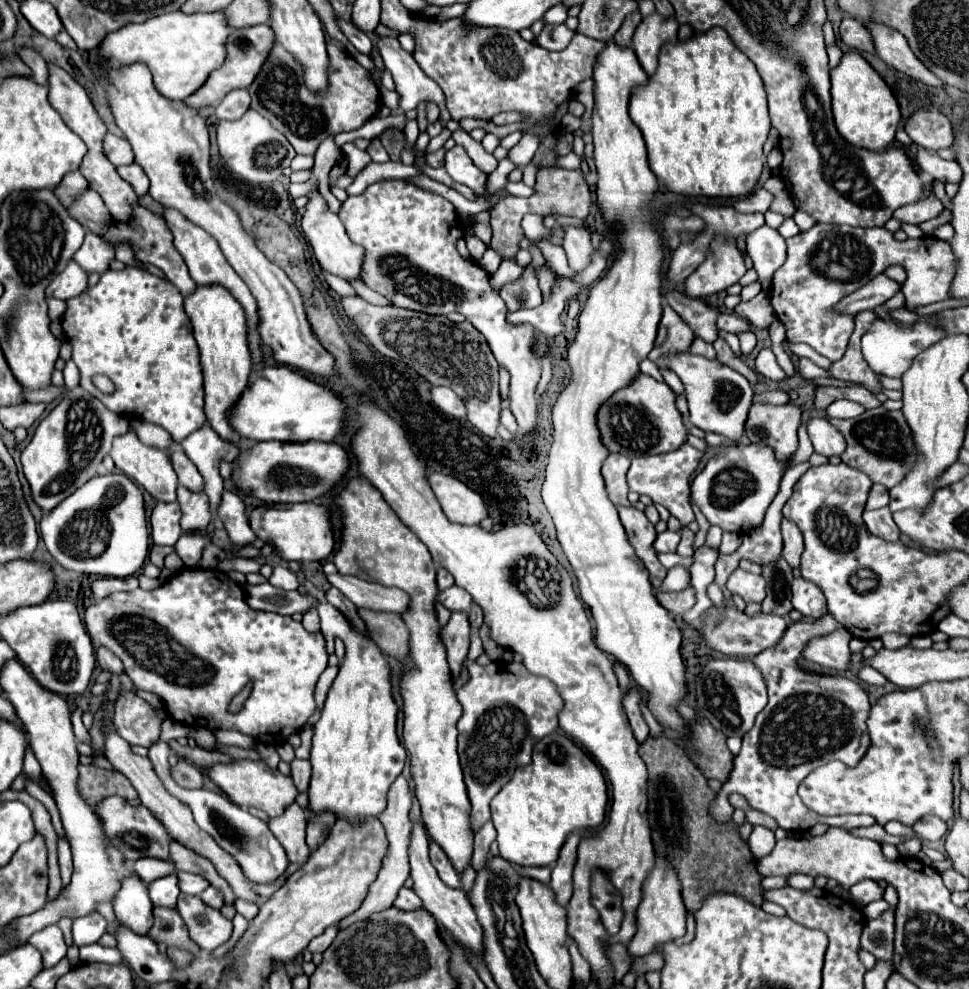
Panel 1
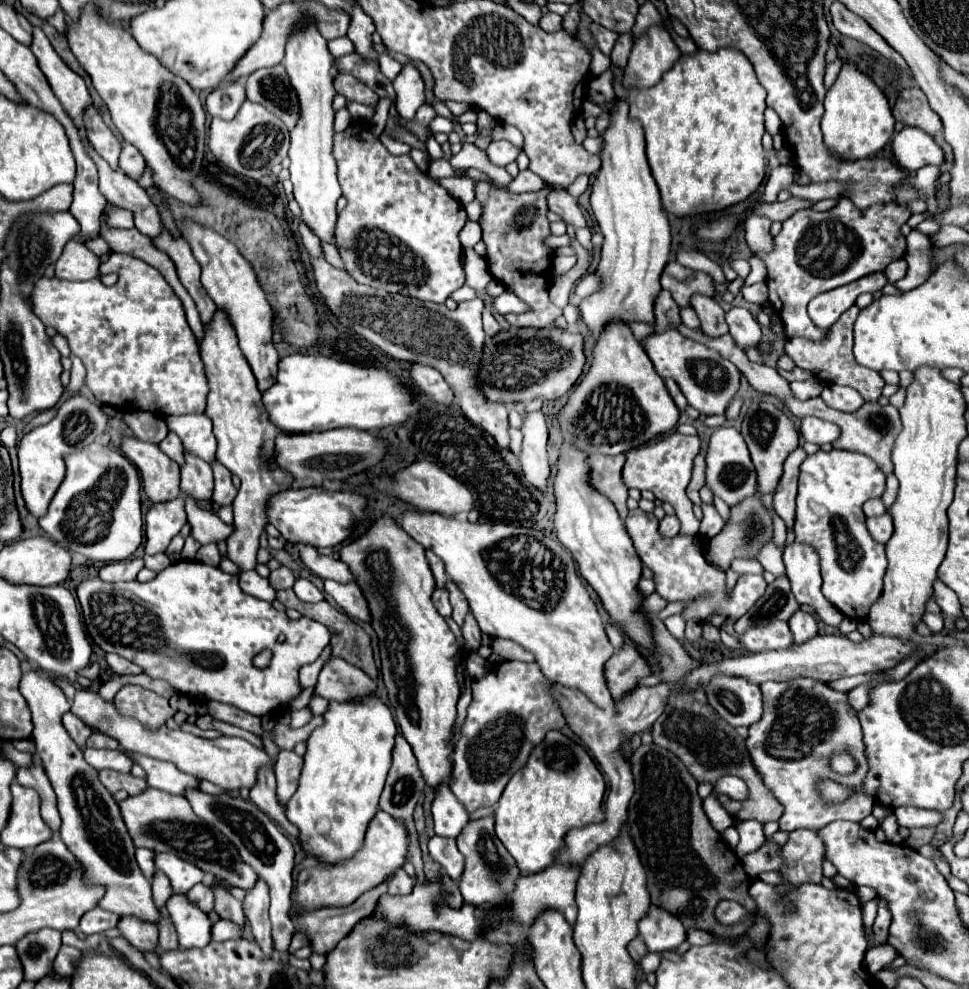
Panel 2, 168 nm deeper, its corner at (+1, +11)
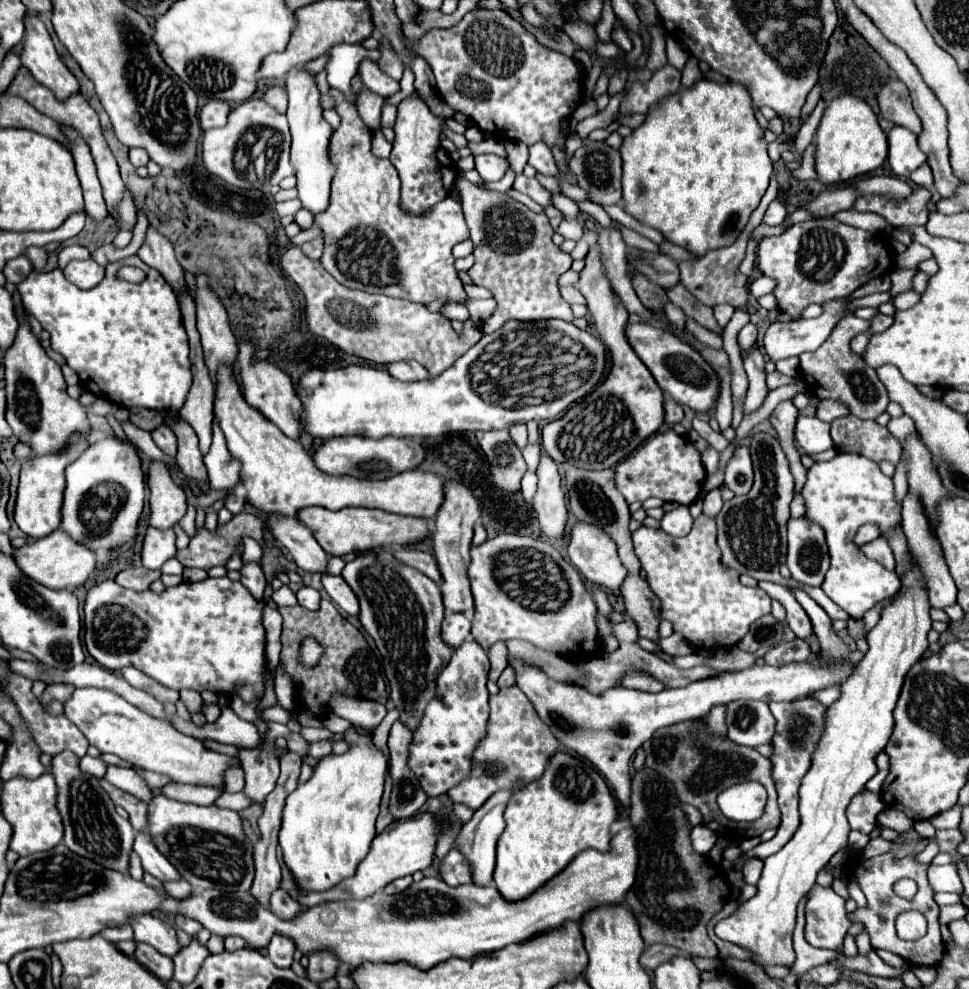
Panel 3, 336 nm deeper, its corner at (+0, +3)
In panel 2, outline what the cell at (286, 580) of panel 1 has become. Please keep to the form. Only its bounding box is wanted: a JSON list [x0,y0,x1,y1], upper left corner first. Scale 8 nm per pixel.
[270,565,294,589]

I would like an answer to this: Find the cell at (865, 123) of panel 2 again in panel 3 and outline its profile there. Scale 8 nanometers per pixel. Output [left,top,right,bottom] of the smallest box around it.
[815,95,887,185]

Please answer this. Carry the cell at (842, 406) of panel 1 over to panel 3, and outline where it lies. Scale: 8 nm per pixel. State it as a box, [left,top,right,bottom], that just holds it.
[815,401,849,423]

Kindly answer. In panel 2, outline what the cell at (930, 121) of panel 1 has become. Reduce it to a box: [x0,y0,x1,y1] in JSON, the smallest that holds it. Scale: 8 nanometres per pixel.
[892,87,942,135]

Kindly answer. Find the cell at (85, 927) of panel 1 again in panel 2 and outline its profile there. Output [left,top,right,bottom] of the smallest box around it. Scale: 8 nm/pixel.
[78,907,118,935]

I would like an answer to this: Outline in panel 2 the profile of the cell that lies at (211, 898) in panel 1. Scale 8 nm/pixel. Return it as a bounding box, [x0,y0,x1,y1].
[186,883,214,913]

